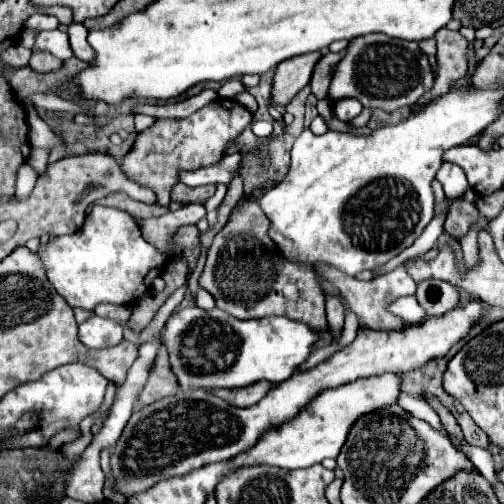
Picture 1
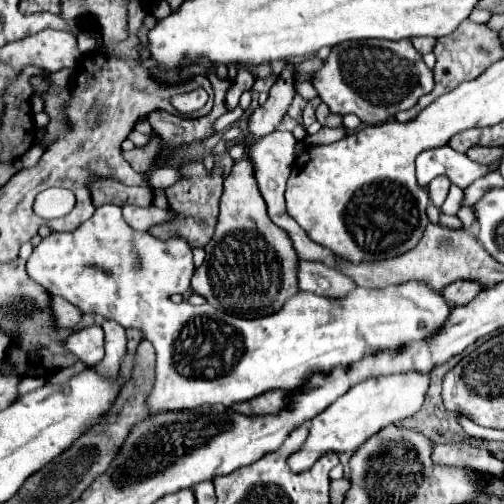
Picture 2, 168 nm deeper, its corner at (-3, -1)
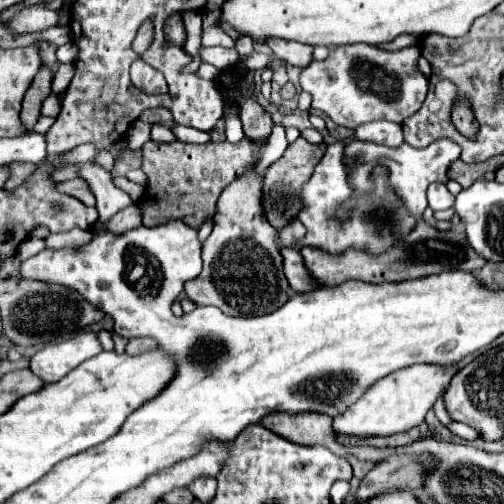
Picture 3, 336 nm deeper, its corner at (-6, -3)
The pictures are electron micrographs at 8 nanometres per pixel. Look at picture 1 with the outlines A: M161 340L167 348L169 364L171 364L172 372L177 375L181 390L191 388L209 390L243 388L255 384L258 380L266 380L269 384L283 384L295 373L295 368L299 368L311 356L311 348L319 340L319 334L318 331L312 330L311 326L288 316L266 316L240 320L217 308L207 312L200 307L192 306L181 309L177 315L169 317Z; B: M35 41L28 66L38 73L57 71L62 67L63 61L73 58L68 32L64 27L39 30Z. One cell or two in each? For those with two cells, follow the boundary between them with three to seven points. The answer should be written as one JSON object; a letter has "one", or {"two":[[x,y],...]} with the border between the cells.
{"A":"one","B":{"two":[[33,50],[42,49],[49,51],[62,61]]}}

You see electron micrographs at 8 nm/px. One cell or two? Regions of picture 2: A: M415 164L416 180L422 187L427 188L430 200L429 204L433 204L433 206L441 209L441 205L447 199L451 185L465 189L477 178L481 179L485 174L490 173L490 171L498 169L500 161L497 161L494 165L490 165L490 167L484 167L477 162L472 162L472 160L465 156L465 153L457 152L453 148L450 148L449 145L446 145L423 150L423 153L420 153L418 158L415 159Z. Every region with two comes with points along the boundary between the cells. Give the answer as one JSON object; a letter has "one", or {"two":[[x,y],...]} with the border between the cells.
{"A":{"two":[[452,184],[445,176],[441,175],[435,177],[427,187]]}}

